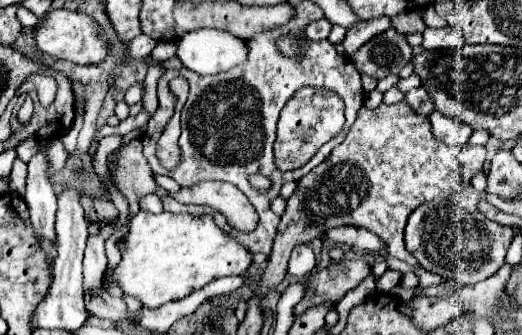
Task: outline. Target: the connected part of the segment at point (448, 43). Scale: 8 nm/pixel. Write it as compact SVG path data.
M454 27L442 29L426 29L424 31L424 49L460 49L464 45L464 37Z

